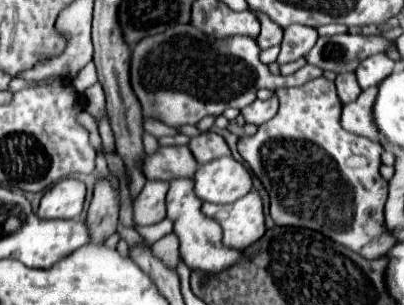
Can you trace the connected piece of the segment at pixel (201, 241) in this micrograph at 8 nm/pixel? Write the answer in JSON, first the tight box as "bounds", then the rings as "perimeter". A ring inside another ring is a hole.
{"bounds":[168,179,244,273],"perimeter":[[[174,179],[170,181],[168,191],[168,217],[174,221],[174,233],[180,239],[180,257],[190,267],[190,271],[202,271],[202,273],[220,273],[224,269],[230,269],[238,261],[244,259],[244,253],[238,249],[228,249],[222,245],[222,229],[220,225],[206,217],[200,207],[202,201],[194,193],[194,181],[192,179]]]}

